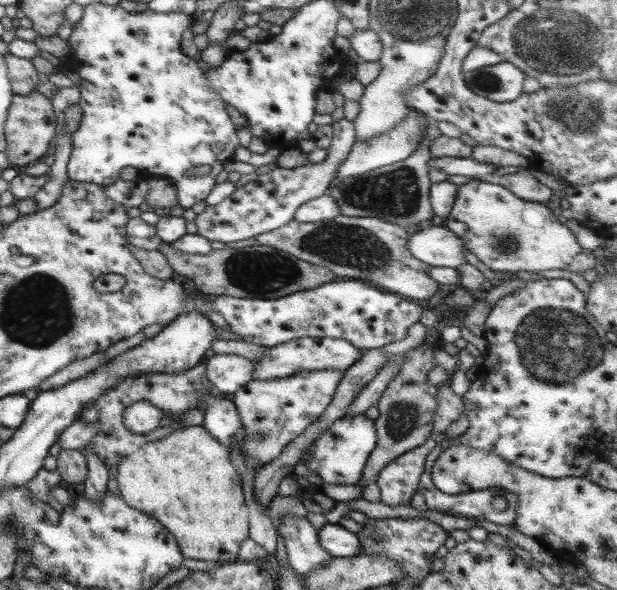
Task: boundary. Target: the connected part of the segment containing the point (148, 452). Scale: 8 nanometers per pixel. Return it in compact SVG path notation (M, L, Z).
M201 426L175 430L163 439L144 443L120 461L115 472L119 497L128 507L161 523L175 537L182 557L207 563L235 562L240 543L249 537L249 525L241 480L229 458L227 450Z

